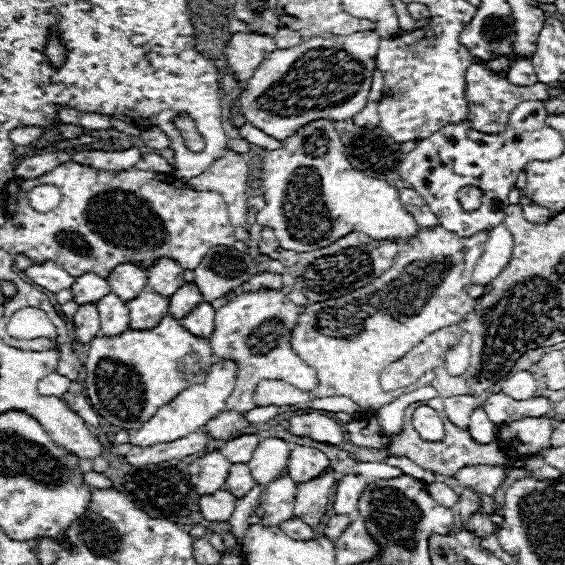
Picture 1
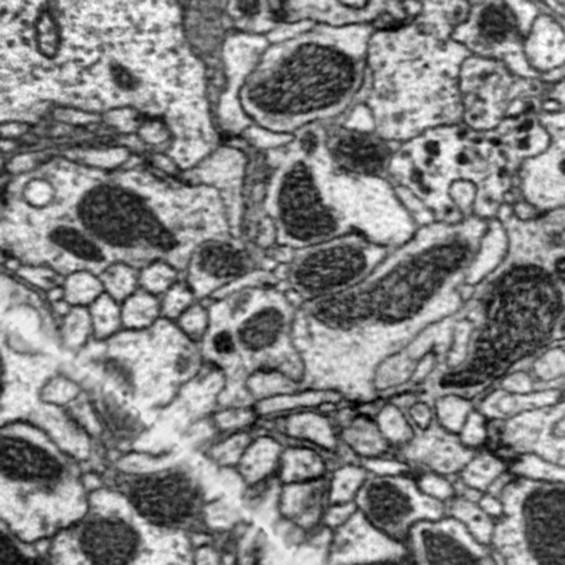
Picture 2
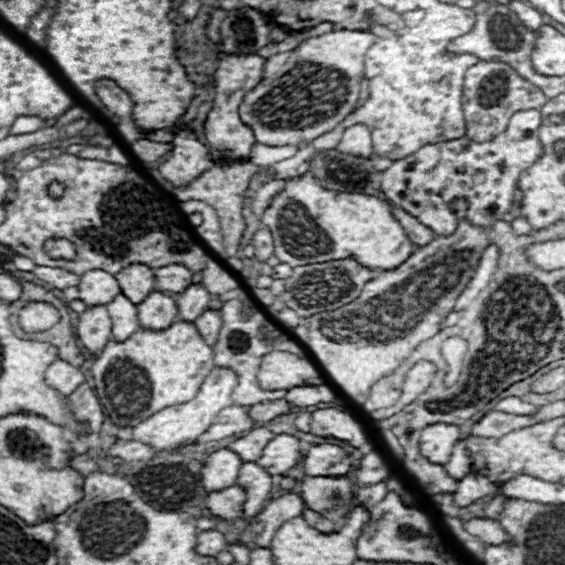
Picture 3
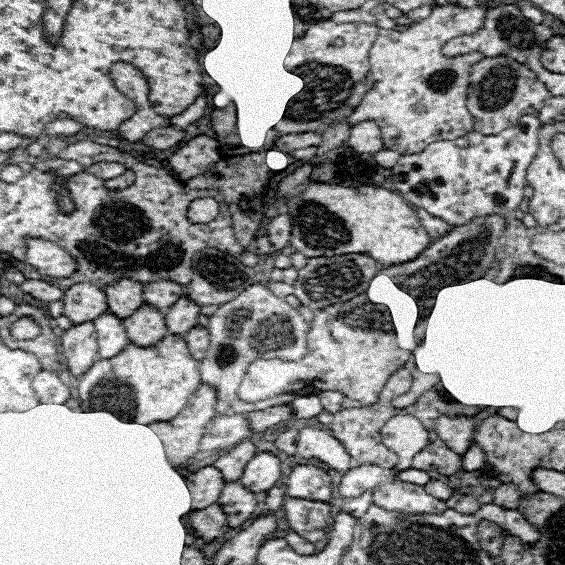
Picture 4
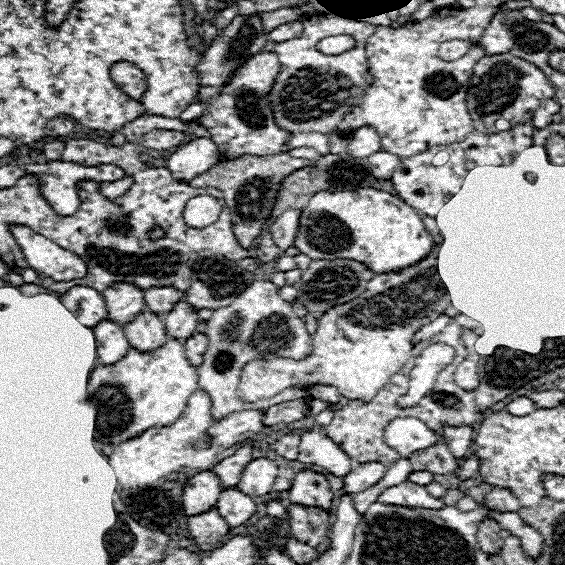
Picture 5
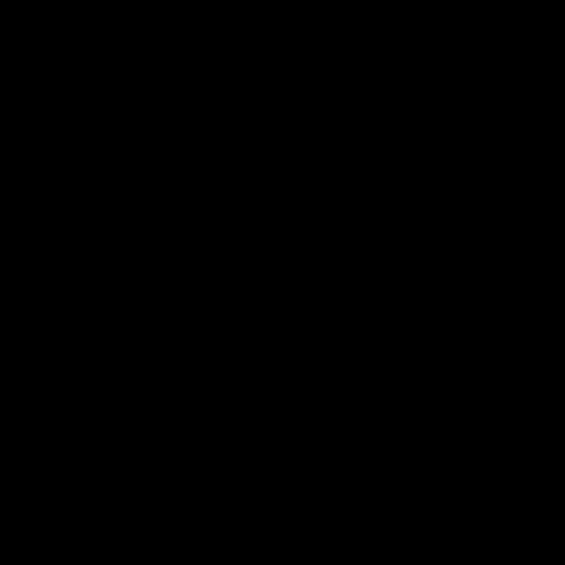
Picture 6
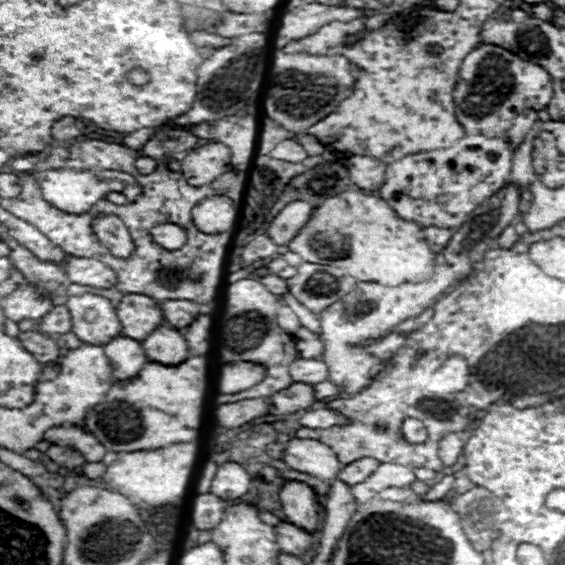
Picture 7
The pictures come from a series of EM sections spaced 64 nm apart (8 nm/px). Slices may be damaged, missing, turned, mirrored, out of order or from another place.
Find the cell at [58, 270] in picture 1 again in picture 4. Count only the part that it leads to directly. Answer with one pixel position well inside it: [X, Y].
[47, 293]

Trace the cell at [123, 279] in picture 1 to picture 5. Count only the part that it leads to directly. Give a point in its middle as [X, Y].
[123, 301]

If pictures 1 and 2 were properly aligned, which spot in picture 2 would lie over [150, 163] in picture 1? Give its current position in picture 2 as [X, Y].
[144, 158]

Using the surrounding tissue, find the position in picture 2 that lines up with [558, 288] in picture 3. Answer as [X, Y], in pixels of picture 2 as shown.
[563, 273]

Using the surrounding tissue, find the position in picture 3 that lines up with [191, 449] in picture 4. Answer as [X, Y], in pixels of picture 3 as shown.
[204, 437]

